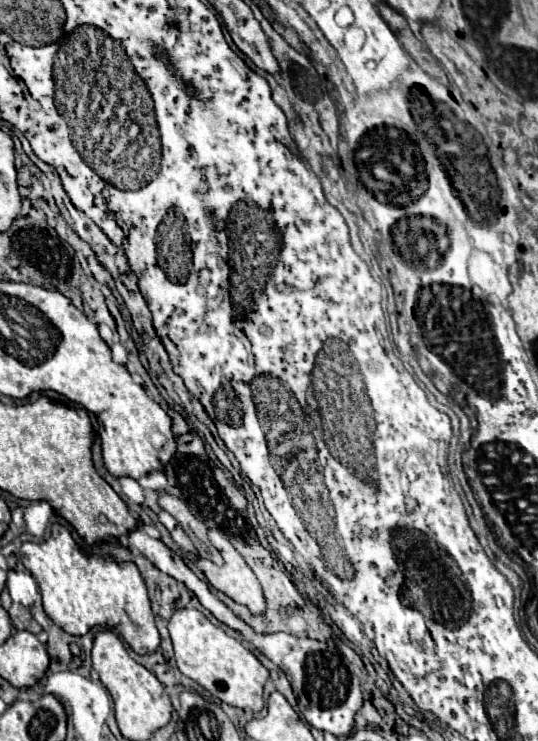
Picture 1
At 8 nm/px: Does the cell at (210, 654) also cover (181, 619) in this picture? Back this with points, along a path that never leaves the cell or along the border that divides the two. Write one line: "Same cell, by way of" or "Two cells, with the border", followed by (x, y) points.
Same cell, by way of (205, 650), (196, 627)

